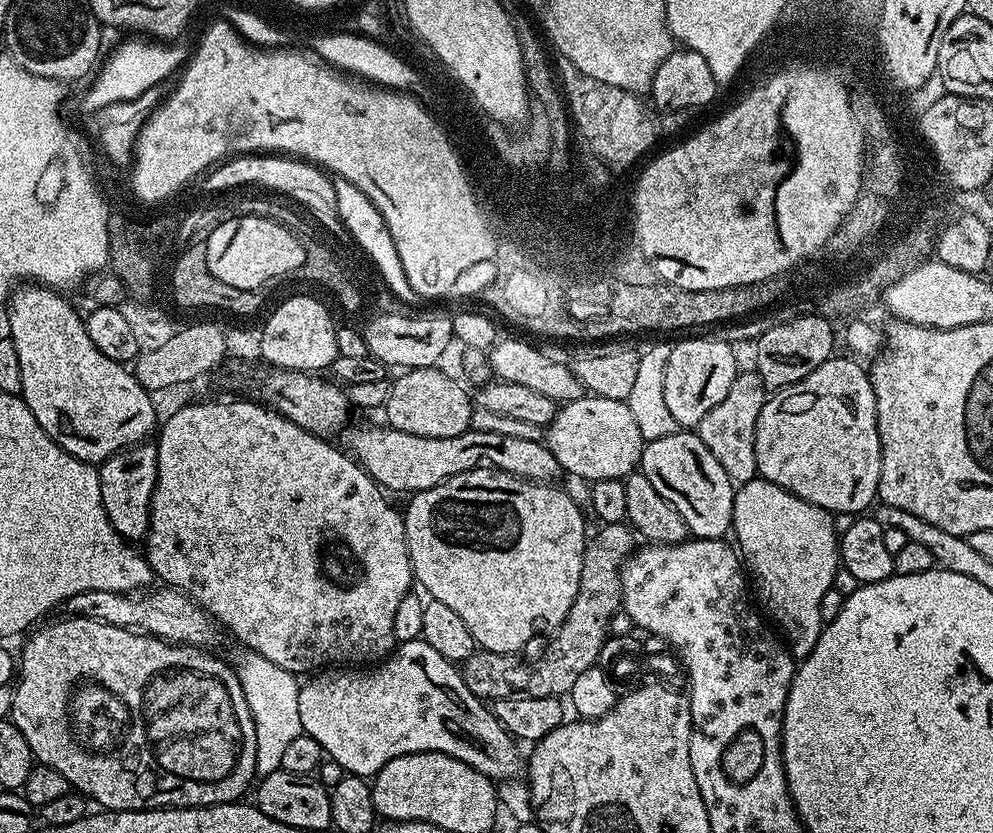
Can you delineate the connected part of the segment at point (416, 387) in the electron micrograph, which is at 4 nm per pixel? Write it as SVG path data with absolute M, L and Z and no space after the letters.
M440 366L410 368L391 381L382 409L382 415L388 419L387 427L418 434L418 438L454 438L472 428L473 397L442 369Z

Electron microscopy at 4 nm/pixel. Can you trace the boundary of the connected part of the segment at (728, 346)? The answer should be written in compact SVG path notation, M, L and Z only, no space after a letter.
M708 334L693 336L696 336L693 340L677 339L680 341L675 341L670 350L670 362L666 362L666 407L670 409L670 414L674 414L674 422L684 430L695 429L702 422L702 418L706 418L706 414L710 414L710 410L714 410L714 406L718 406L718 402L726 398L738 371L736 352L731 343L714 342Z

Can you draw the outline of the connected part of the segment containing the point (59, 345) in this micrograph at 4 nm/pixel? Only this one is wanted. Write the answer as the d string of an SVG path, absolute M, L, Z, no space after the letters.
M21 283L6 301L7 335L14 342L14 350L18 350L18 362L22 369L20 395L26 406L30 406L34 418L38 418L38 426L42 426L52 441L62 446L62 450L83 464L99 466L116 452L147 441L151 437L148 435L157 431L156 404L152 401L155 399L153 393L142 387L125 365L114 362L114 358L106 358L106 354L102 354L102 350L90 342L84 316L76 313L75 306L64 296L67 295L54 288L45 288L42 284Z

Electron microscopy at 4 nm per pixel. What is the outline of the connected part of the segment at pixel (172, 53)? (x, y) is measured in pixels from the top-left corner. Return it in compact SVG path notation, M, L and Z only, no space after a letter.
M128 38L104 63L101 63L98 76L82 100L81 111L88 113L96 107L103 107L113 102L122 103L137 98L154 85L165 83L176 70L188 62L190 48L178 42L162 43L146 38Z

